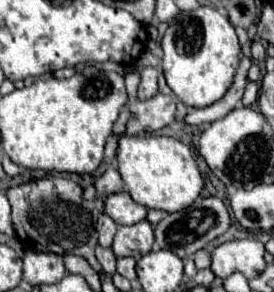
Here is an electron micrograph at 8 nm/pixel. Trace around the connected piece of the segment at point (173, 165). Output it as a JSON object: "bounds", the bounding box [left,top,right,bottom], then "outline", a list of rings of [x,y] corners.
{"bounds":[117,137,203,213],"outline":[[[121,137],[117,151],[119,171],[135,203],[147,209],[175,213],[187,209],[203,189],[203,177],[187,145],[173,137]]]}

